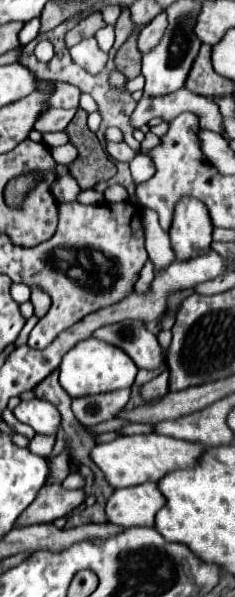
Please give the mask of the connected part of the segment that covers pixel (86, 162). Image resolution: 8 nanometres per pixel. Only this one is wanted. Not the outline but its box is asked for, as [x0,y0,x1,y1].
[57,110,117,190]

